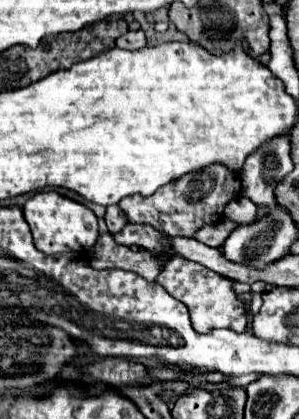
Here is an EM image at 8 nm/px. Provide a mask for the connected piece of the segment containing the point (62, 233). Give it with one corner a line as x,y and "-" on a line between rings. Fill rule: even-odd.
42,191
30,197
24,203
24,217
32,229
34,235
34,245
46,253
46,255
56,255
56,253
86,253
98,239
98,223
96,215
82,203
68,199
56,191

